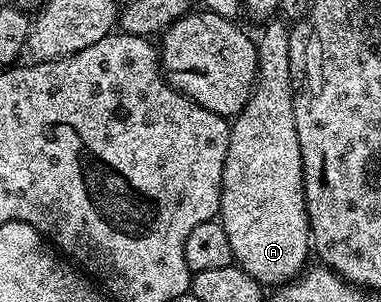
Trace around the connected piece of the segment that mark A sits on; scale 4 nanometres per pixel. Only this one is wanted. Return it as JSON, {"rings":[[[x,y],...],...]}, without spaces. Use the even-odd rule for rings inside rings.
{"rings":[[[270,19],[262,27],[266,28],[262,30],[261,37],[258,35],[255,40],[257,82],[253,86],[253,94],[245,109],[231,120],[219,213],[219,223],[223,226],[223,230],[227,230],[227,242],[231,242],[234,261],[244,272],[251,273],[263,286],[270,286],[269,284],[280,286],[297,279],[306,267],[305,259],[311,256],[303,158],[299,150],[299,134],[295,130],[293,109],[290,29],[280,19],[278,20]]]}

